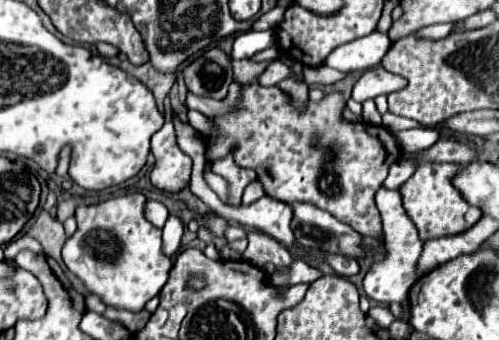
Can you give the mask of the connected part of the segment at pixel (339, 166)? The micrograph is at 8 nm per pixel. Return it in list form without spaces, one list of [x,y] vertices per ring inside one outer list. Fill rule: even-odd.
[[[242,84],[242,94],[234,110],[228,114],[220,114],[218,118],[210,118],[210,122],[218,130],[218,138],[206,146],[204,158],[206,162],[214,162],[224,158],[232,144],[236,144],[234,162],[242,168],[252,168],[258,174],[258,180],[264,184],[268,196],[280,202],[314,202],[318,208],[328,210],[332,216],[352,226],[356,232],[368,238],[380,238],[382,234],[382,218],[368,216],[368,200],[374,198],[376,190],[382,186],[388,176],[388,168],[398,160],[400,148],[396,138],[382,126],[370,126],[362,122],[346,122],[340,118],[340,110],[344,108],[344,98],[338,92],[326,94],[322,102],[308,102],[304,112],[294,108],[294,102],[280,88],[264,88],[260,84]],[[318,134],[318,148],[312,148],[312,138]]]

